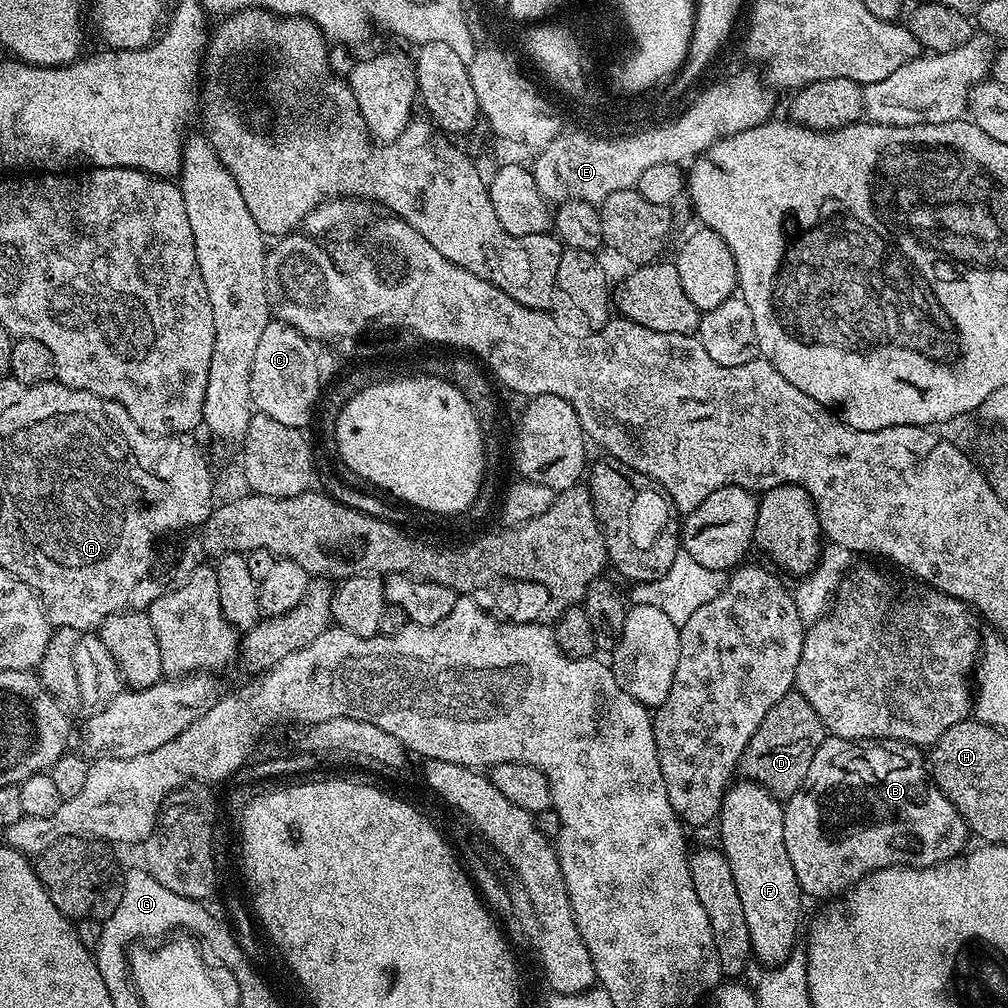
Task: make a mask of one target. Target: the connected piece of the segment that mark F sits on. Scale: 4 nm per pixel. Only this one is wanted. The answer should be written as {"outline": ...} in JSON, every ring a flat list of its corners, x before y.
{"outline":[[741,779,724,795,719,824,718,844,726,862,730,862,734,886,738,886,738,898,742,898,753,957,767,969,776,968,788,960,797,947,802,901,794,865,790,863,790,854,786,854,784,804,756,781]]}

